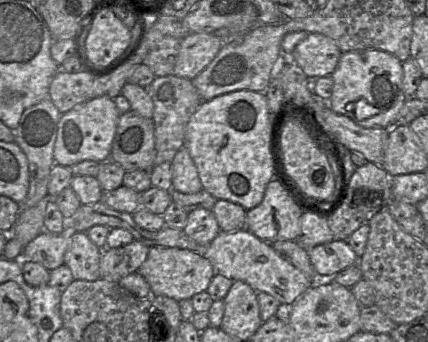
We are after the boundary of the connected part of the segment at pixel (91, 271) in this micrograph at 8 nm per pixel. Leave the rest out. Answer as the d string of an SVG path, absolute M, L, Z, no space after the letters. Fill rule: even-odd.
M70 232L64 264L69 267L75 280L98 280L101 278L101 254L102 249L90 240L86 232Z

